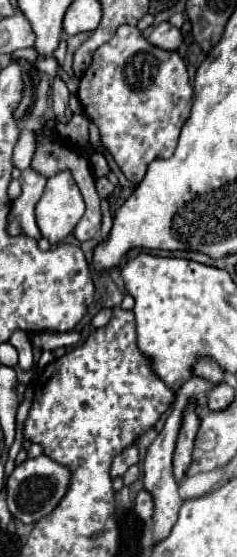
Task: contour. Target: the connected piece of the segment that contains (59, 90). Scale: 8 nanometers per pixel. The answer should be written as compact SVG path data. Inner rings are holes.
M61 76L53 78L53 86L51 86L51 98L53 98L53 114L57 120L65 122L71 118L71 110L69 110L69 88L63 82Z

